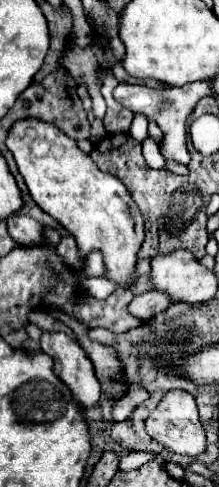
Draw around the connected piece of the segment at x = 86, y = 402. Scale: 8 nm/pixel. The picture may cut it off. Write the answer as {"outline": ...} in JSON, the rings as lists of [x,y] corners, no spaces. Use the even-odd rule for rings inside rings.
{"outline":[[[42,333],[40,345],[54,361],[54,375],[70,389],[74,401],[84,409],[94,407],[102,395],[102,387],[86,351],[64,333]]]}

